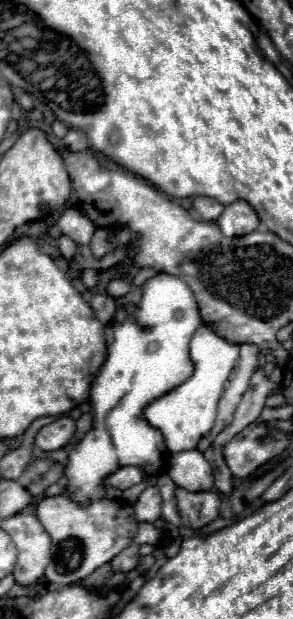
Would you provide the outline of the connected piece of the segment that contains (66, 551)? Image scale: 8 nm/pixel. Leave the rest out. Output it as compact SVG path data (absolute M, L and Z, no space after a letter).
M62 493L56 497L44 497L36 505L36 515L42 521L44 529L52 537L52 563L46 567L44 577L46 577L46 581L56 583L56 585L70 585L70 583L86 579L100 565L112 561L112 557L116 557L132 541L132 505L122 501L122 499L106 499L104 497L98 501L90 501L86 505L80 505L70 495Z

